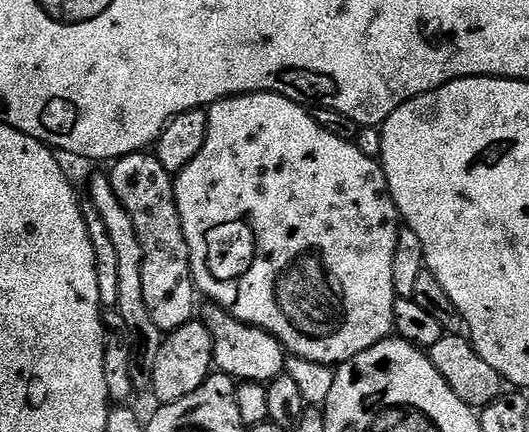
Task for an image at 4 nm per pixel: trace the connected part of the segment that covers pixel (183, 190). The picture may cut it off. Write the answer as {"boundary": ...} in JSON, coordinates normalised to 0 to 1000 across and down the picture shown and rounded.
{"boundary":[[[454,215],[448,225],[427,225],[425,231],[408,234],[405,243],[397,245],[389,255],[389,264],[391,319],[388,322],[388,340],[380,340],[380,350],[372,350],[372,368],[365,368],[365,377],[357,377],[357,387],[350,387],[329,412],[331,468],[338,481],[338,505],[346,519],[346,542],[361,583],[361,639],[369,646],[371,671],[382,685],[386,678],[391,685],[389,694],[393,699],[416,706],[427,725],[456,738],[465,752],[484,752],[488,762],[509,766],[533,794],[544,819],[575,826],[592,840],[607,840],[609,845],[628,850],[645,847],[656,836],[665,836],[675,822],[682,822],[682,813],[690,813],[716,789],[728,787],[730,780],[741,778],[747,759],[747,701],[750,694],[747,667],[743,664],[743,590],[750,572],[750,553],[754,551],[758,505],[754,486],[747,481],[747,465],[739,456],[739,444],[732,440],[732,417],[724,403],[722,380],[711,368],[694,366],[686,359],[671,331],[652,322],[637,322],[637,313],[622,313],[622,303],[614,303],[614,294],[607,294],[597,285],[594,269],[567,236],[550,234],[544,225],[533,225],[522,215]]]}

